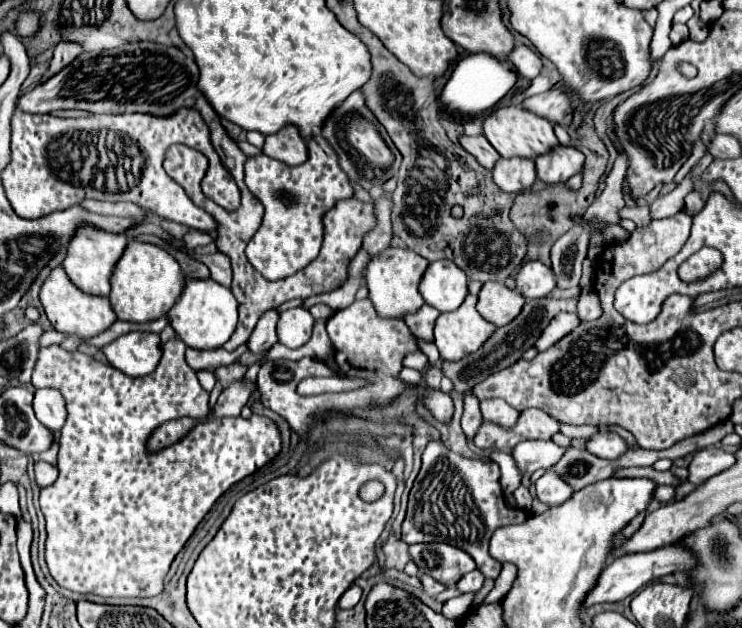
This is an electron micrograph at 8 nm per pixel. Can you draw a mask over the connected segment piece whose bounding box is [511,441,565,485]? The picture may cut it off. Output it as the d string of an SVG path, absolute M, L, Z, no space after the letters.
M523 441L519 443L511 455L517 463L517 469L521 471L521 483L527 485L527 479L531 477L533 471L541 467L553 467L561 455L565 453L563 447L557 447L553 441Z

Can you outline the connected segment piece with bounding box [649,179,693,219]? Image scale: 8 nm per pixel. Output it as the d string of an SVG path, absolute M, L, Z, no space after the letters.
M683 179L677 189L673 189L671 193L667 195L659 195L651 205L649 205L649 213L651 213L651 219L667 219L675 213L681 211L683 207L683 199L685 195L691 191L693 187L693 181L691 179Z

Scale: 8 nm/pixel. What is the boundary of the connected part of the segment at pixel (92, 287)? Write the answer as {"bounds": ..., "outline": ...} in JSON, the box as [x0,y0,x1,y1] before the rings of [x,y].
{"bounds":[63,223,127,295],"outline":[[[89,223],[79,225],[67,245],[67,253],[65,253],[65,261],[63,261],[63,269],[69,275],[69,279],[81,289],[87,291],[91,295],[109,295],[109,275],[115,269],[115,263],[119,261],[119,255],[123,253],[123,249],[127,247],[127,237],[125,235],[115,235],[115,233],[107,233],[99,227],[93,227]]]}

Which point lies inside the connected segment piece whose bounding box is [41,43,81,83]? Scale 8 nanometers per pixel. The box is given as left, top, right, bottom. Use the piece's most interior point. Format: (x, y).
(64, 54)

